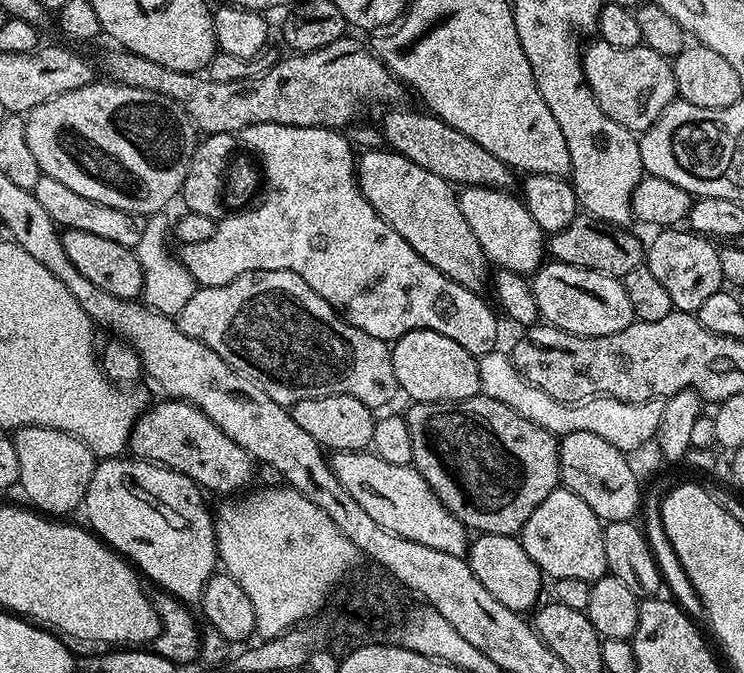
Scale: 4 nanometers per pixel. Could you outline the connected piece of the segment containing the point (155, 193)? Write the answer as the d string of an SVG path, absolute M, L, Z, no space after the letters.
M93 82L82 86L78 90L70 90L66 94L58 94L58 98L50 98L38 106L34 106L26 113L24 125L26 126L26 143L30 146L31 153L38 161L41 173L50 178L58 178L58 182L63 182L70 190L75 190L77 194L82 194L82 198L90 198L90 202L102 202L102 206L114 206L114 210L126 210L135 216L152 218L155 212L160 212L173 199L180 195L180 188L186 178L186 170L190 170L190 158L194 154L198 143L198 129L193 124L186 110L178 106L170 98L158 94L154 90L138 90L134 86L117 84L115 82Z

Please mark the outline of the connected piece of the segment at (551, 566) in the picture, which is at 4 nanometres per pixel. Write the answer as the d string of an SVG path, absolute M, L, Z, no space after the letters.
M557 486L541 502L538 510L526 518L518 539L545 577L552 580L582 578L591 582L609 575L606 550L602 547L603 533L604 524L596 517L594 510L590 510L590 506L586 506L586 502L582 502L582 498L578 498L578 494L569 488Z

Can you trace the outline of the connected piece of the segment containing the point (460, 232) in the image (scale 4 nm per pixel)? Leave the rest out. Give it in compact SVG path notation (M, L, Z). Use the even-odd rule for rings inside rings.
M364 150L356 161L356 180L370 206L430 266L442 270L446 278L466 286L466 290L483 293L490 284L490 261L478 246L474 230L462 218L458 192L448 181L422 170L418 162L410 162L393 150Z

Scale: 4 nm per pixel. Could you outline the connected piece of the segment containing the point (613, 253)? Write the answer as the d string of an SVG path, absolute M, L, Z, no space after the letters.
M578 214L570 226L560 232L551 233L546 240L546 252L555 263L573 264L586 270L598 270L607 276L622 278L630 274L630 270L637 268L645 259L646 248L634 233L628 232L627 227L605 226L587 214Z

